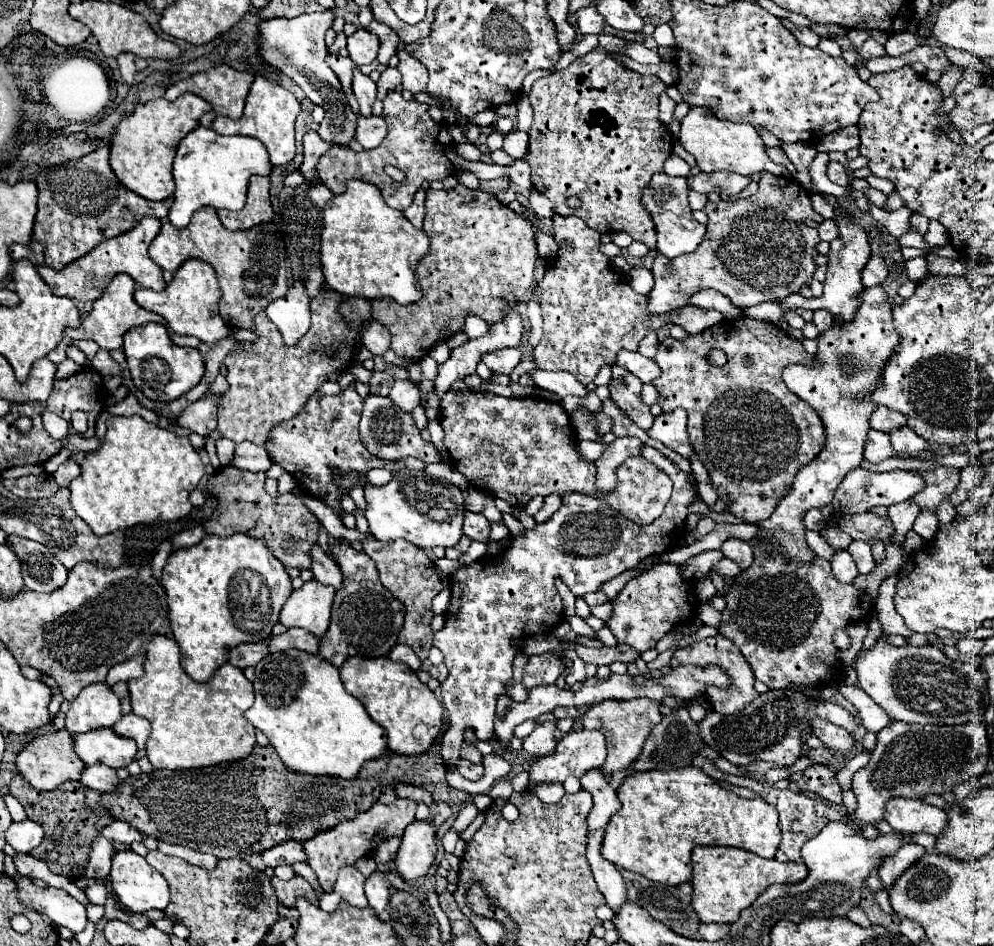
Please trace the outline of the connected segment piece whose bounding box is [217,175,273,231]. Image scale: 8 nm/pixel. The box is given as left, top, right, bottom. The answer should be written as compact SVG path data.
M253 175L249 179L245 207L241 211L219 209L217 215L219 215L221 223L231 231L249 229L249 227L259 225L263 221L271 221L273 207L271 207L271 199L269 199L269 177Z

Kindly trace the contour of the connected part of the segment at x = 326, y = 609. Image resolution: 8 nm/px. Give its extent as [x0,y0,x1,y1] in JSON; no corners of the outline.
[279,579,333,637]

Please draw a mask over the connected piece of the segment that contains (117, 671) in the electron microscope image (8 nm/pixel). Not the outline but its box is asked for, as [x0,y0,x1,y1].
[105,655,145,685]

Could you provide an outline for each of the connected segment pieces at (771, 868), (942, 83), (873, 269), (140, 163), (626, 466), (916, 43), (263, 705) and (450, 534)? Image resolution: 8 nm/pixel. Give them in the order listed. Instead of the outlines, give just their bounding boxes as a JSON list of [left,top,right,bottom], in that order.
[[693,847,807,923],[936,65,963,97],[861,255,889,287],[109,93,209,201],[607,457,671,525],[885,31,925,57],[245,651,387,779],[365,469,465,549]]

